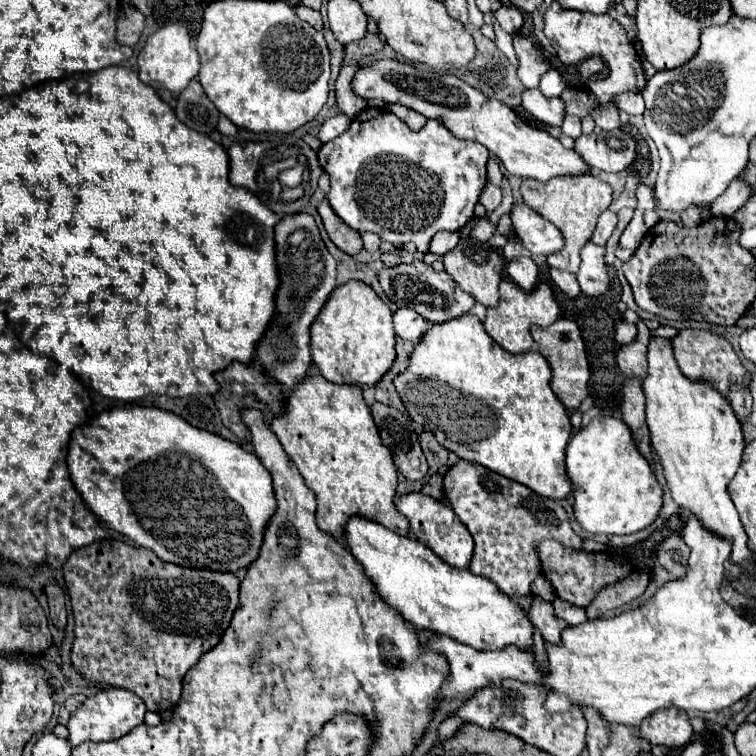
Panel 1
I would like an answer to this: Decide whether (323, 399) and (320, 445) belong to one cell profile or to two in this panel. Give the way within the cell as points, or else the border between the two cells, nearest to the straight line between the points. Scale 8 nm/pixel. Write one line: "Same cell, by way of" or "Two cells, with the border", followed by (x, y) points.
Same cell, by way of (317, 411), (318, 433)

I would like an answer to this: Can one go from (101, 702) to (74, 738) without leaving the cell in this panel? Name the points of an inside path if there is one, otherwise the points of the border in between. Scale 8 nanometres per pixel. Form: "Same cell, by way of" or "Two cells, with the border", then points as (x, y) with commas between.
Same cell, by way of (109, 716), (76, 725)

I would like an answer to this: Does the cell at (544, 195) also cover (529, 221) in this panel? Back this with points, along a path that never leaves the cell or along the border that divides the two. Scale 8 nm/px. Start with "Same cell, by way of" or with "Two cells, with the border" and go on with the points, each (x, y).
Two cells, with the border (523, 203), (529, 206), (531, 210), (537, 212), (537, 214), (540, 214), (545, 220), (557, 226), (565, 240)

